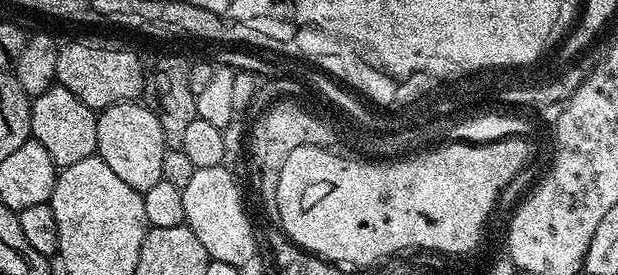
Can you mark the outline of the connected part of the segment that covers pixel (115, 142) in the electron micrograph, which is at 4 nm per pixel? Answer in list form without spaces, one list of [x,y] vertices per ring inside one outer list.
[[[137,100],[116,103],[98,113],[96,127],[97,156],[101,157],[119,179],[124,179],[128,187],[144,191],[162,180],[164,155],[168,148],[160,119],[144,103]]]

